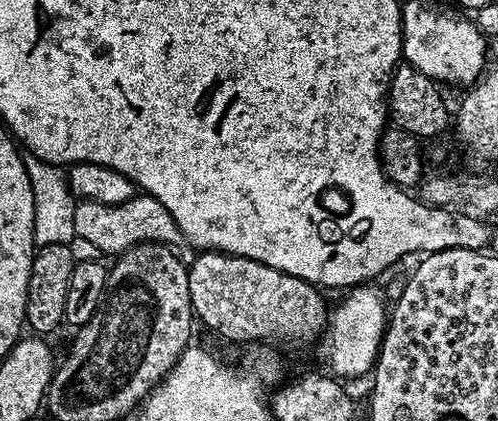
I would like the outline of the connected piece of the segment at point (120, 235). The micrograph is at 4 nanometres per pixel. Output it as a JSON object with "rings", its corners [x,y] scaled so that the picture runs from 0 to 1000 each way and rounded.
{"rings":[[[273,461],[245,487],[201,485],[199,477],[155,477],[151,506],[151,561],[187,577],[209,608],[241,608],[281,577],[321,577],[343,591],[359,591],[371,565],[345,508],[301,463]]]}

